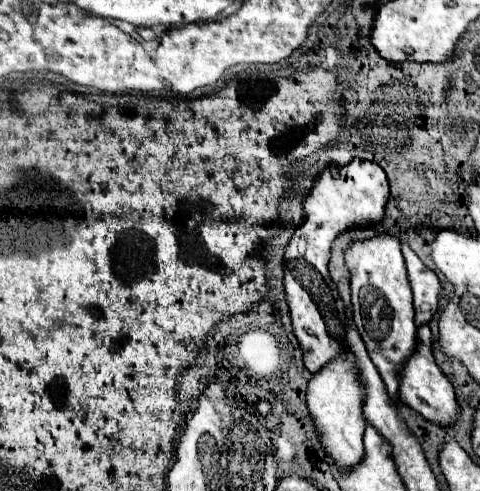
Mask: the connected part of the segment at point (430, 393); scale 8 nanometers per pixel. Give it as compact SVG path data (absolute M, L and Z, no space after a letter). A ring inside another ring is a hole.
M423 326L417 330L417 352L413 354L413 358L409 358L405 362L405 368L401 370L401 402L411 406L415 412L419 412L423 418L427 418L429 422L447 428L453 426L455 422L459 422L459 402L455 398L455 388L453 382L443 374L443 370L437 366L435 358L433 358L433 336L429 326Z

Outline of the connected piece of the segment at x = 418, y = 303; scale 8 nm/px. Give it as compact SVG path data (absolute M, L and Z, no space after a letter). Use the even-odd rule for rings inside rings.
M401 246L405 266L409 272L409 284L413 288L413 306L415 306L415 324L423 326L433 320L433 314L437 312L443 286L433 270L429 270L417 254L409 246Z

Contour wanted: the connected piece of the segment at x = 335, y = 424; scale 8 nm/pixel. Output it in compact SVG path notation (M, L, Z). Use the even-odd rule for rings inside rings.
M339 356L339 360L333 360L331 364L327 364L323 372L313 374L307 388L307 406L315 422L315 428L319 430L323 450L327 458L333 462L333 466L339 468L339 472L353 470L355 466L361 464L365 456L363 430L367 422L363 420L363 414L361 414L363 386L355 378L353 370L355 370L355 360L351 360L351 356Z

